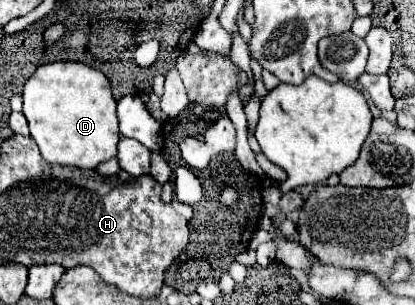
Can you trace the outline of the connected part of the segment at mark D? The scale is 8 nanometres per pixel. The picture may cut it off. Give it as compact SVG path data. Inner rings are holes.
M55 61L35 69L23 87L23 115L29 121L29 131L43 159L59 165L73 165L81 169L95 169L99 163L117 155L119 141L119 119L117 119L117 101L113 99L109 79L85 63L77 61Z

